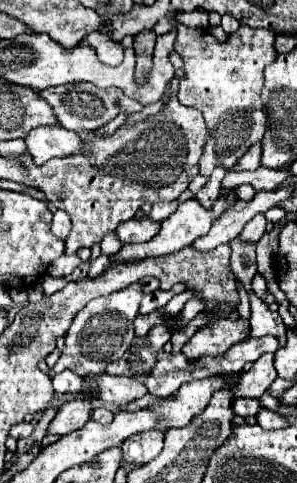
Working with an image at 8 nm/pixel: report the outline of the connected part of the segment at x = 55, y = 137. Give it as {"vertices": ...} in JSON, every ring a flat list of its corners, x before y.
{"vertices":[[39,126,25,138,27,150,37,166,51,158,65,158,79,152,87,152,87,142,77,134,61,126]]}

